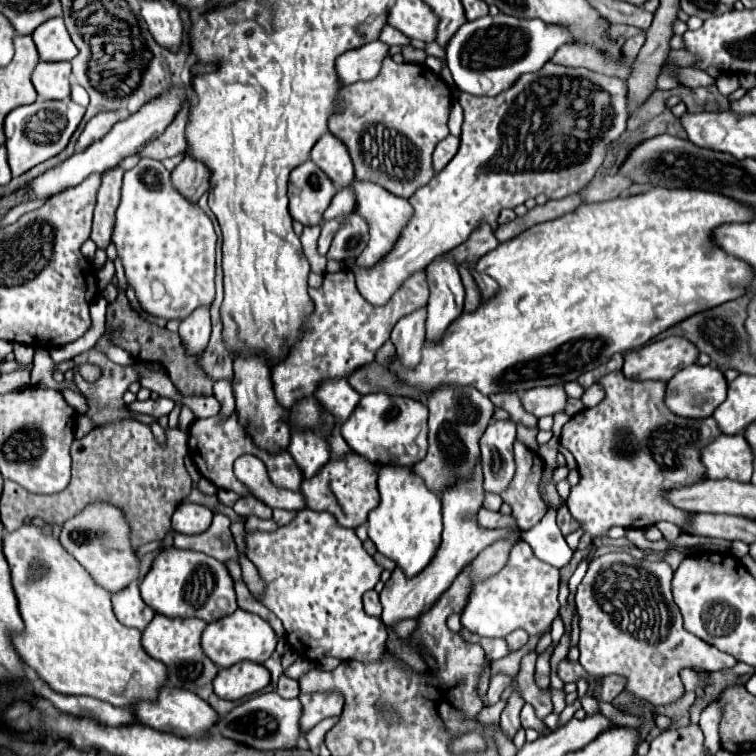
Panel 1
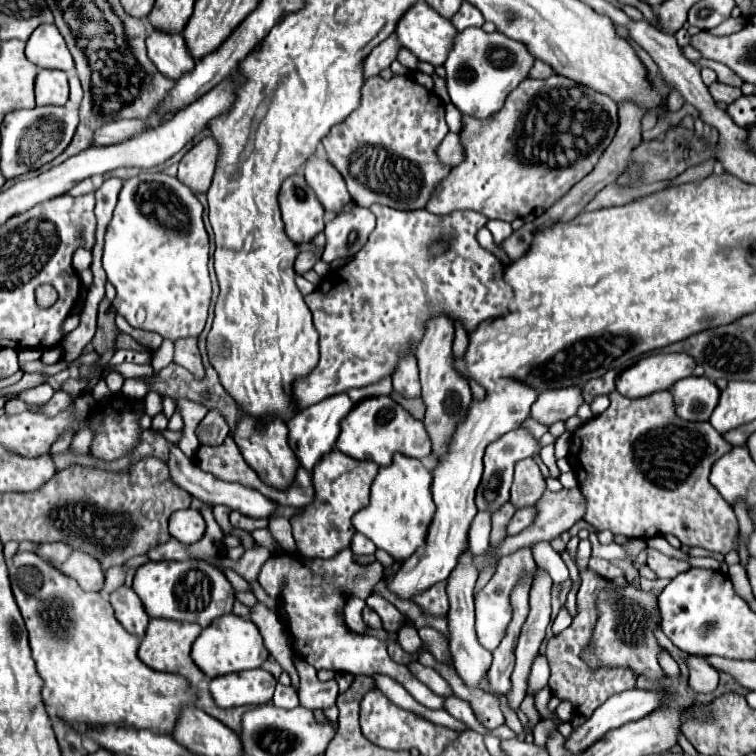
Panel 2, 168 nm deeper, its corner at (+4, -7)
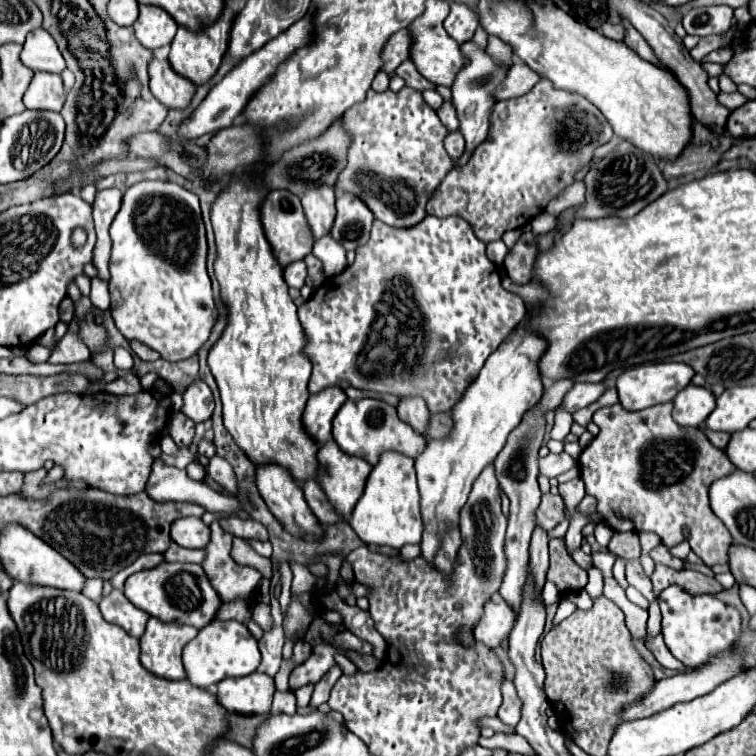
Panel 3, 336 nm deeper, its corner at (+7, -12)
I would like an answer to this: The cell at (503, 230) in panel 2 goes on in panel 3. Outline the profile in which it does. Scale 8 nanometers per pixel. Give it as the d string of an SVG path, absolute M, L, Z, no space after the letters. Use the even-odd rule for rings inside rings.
M498 240L498 242L490 242L490 244L488 244L488 250L486 250L488 258L490 258L496 266L500 266L500 264L502 264L502 260L504 260L506 252L508 252L508 248L506 248L506 244L504 244L502 240Z

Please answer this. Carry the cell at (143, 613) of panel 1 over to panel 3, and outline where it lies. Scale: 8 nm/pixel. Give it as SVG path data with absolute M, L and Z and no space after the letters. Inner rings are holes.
M112 590L108 596L104 596L100 600L100 612L108 622L122 626L134 638L144 634L146 622L150 618L146 612L136 608L122 590Z

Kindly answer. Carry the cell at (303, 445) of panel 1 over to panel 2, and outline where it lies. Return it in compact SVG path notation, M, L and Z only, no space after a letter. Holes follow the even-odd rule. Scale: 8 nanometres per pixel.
M339 393L339 395L331 395L329 399L323 399L321 403L315 403L311 407L301 409L291 421L289 421L289 447L295 451L299 463L311 471L313 465L335 447L335 441L339 437L339 421L353 409L351 399L347 397L347 393Z

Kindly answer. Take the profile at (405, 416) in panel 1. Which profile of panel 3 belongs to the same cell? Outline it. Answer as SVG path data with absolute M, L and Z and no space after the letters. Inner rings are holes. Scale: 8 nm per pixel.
M362 398L362 400L348 400L334 418L332 424L332 436L342 452L350 456L360 456L372 466L378 464L378 458L382 452L394 450L410 458L418 458L426 450L426 438L418 434L410 424L404 424L396 416L396 408L374 398Z

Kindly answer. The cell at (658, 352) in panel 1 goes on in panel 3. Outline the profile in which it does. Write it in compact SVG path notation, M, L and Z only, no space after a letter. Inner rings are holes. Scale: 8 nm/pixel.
M658 362L658 364L634 366L634 368L626 370L624 374L620 374L616 380L620 404L626 410L644 410L644 408L656 406L660 402L670 402L682 388L686 388L690 384L692 376L694 376L694 370L682 362Z

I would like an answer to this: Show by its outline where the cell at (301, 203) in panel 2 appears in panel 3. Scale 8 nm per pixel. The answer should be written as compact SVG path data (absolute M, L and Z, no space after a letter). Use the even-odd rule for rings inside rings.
M274 190L262 202L260 212L262 212L262 224L264 224L266 238L268 238L270 246L272 246L272 252L274 252L276 260L282 266L288 266L288 264L292 264L296 260L302 260L306 254L312 252L314 234L312 234L312 230L308 226L308 220L304 216L304 208L302 208L298 196L294 196L288 190Z

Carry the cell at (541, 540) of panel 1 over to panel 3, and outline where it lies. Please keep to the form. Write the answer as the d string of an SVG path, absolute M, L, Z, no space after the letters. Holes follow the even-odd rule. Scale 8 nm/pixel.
M546 582L546 586L544 586L544 592L542 592L542 598L544 598L544 604L546 604L546 606L550 606L550 604L558 602L558 600L560 600L558 586L556 586L556 584L552 584L552 582Z

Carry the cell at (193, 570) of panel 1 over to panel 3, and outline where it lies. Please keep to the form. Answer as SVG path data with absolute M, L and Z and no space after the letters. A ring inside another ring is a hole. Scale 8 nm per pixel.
M162 562L152 570L140 570L138 574L132 574L124 584L126 598L138 606L140 610L148 612L150 616L162 620L162 622L178 622L178 624L190 624L194 628L204 628L216 618L218 608L222 606L222 600L218 592L212 588L204 568L200 564L170 564Z

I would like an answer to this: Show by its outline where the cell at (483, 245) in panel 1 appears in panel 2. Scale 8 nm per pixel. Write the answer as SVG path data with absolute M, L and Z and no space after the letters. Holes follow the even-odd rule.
M371 205L371 211L377 215L377 227L369 235L365 247L361 247L345 267L325 275L327 279L305 297L305 303L313 313L313 325L319 331L321 359L311 375L293 385L293 399L299 409L319 403L329 395L345 393L351 387L365 387L383 377L391 377L405 351L415 355L431 315L447 315L449 319L459 321L467 333L473 333L481 321L501 317L513 299L513 289L503 279L505 267L477 241L477 231L489 221L485 215L477 211L453 211L441 217L425 209L397 211L385 205ZM439 239L447 241L449 249L441 255L431 255L431 243Z

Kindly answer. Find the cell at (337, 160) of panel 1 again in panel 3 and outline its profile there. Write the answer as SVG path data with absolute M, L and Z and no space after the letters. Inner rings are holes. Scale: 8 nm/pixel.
M316 186L302 194L302 206L304 214L308 218L308 224L316 238L330 232L334 224L334 212L336 212L336 192L332 186Z

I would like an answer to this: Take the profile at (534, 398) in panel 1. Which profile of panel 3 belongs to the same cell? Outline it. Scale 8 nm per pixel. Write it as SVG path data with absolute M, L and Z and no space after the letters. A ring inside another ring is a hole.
M598 382L598 384L574 384L566 392L566 396L562 398L560 408L564 408L566 412L572 414L572 412L580 410L582 406L588 406L588 404L596 402L604 390L606 390L604 382Z

